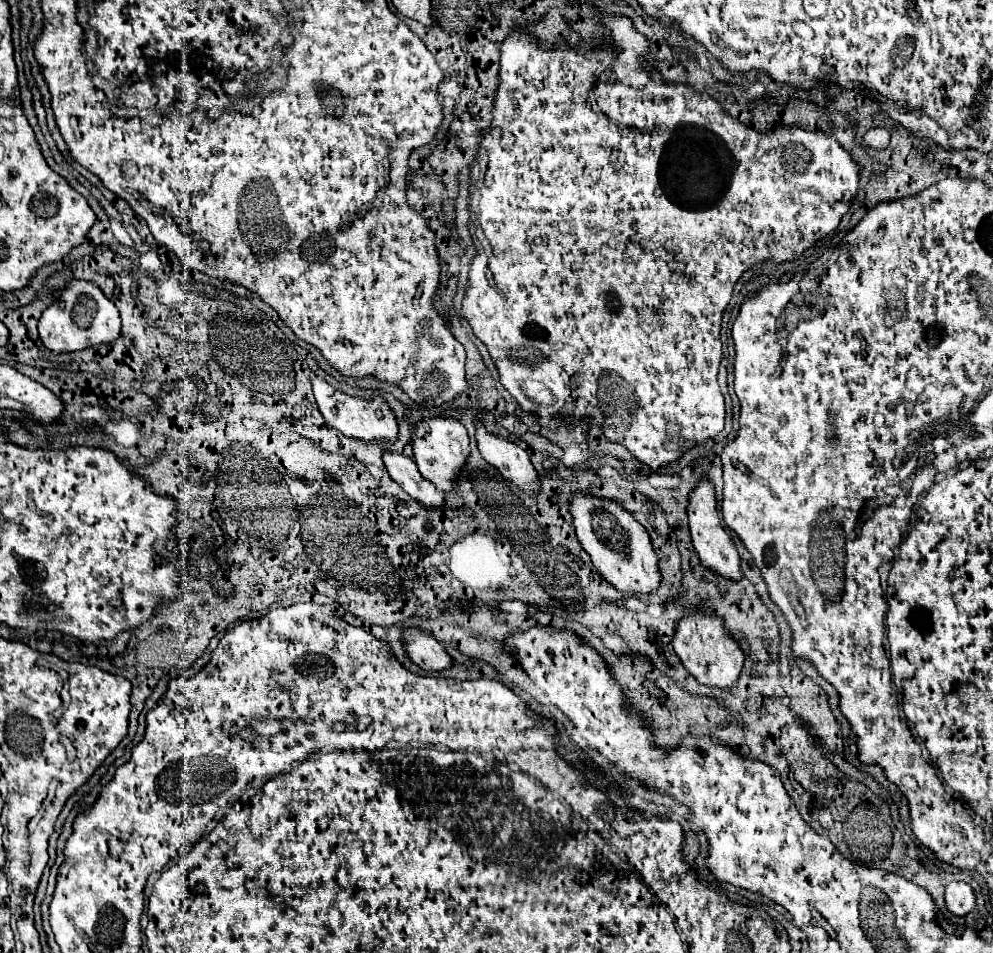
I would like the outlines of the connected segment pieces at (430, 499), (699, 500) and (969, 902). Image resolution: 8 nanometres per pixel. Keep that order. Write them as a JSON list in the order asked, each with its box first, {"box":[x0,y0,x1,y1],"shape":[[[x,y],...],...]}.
[{"box":[382,450,444,508],"shape":[[[384,450],[382,462],[388,474],[392,476],[392,480],[396,480],[412,498],[418,498],[420,504],[430,506],[430,508],[444,506],[442,492],[438,492],[438,488],[418,472],[414,458],[404,456],[400,452]]]},{"box":[688,478,742,578],"shape":[[[702,478],[696,488],[688,494],[688,520],[690,520],[690,534],[692,534],[692,544],[702,560],[704,566],[712,568],[716,574],[722,578],[742,578],[740,574],[740,558],[736,544],[732,542],[730,534],[722,528],[718,510],[716,510],[716,496],[714,496],[714,484],[708,478]]]},{"box":[946,882,976,916],"shape":[[[950,882],[946,886],[946,906],[956,916],[966,916],[976,906],[976,896],[970,884],[966,882]]]}]

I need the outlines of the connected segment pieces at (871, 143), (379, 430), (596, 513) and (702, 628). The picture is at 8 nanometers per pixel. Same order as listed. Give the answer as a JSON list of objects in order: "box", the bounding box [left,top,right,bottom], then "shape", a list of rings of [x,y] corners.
[{"box":[864,128,890,150],"shape":[[[870,128],[864,134],[864,146],[872,150],[886,150],[890,144],[890,132],[886,128]]]},{"box":[312,378,398,442],"shape":[[[312,378],[312,390],[318,402],[318,408],[324,416],[324,420],[340,430],[346,436],[370,442],[376,438],[384,438],[384,440],[396,440],[398,436],[398,424],[396,424],[396,416],[390,410],[390,406],[386,404],[384,398],[374,396],[374,398],[356,398],[356,396],[348,396],[340,390],[336,390],[334,386],[330,386],[326,380],[322,378]]]},{"box":[570,492,662,594],"shape":[[[574,492],[570,496],[570,516],[574,520],[578,542],[590,554],[592,564],[598,568],[602,578],[608,580],[616,590],[628,594],[646,594],[658,588],[662,578],[650,536],[628,510],[610,498]]]},{"box":[674,606,744,688],"shape":[[[694,606],[688,608],[688,614],[680,618],[674,632],[674,652],[682,660],[684,668],[706,686],[718,686],[718,688],[732,688],[738,680],[738,674],[744,664],[744,652],[740,644],[732,638],[732,634],[726,628],[724,618],[710,616],[706,610]]]}]

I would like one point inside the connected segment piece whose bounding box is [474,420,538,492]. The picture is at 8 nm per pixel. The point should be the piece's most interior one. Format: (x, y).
(512, 462)

